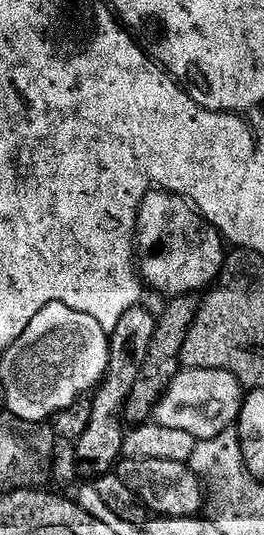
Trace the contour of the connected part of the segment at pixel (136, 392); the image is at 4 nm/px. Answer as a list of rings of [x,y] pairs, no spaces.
[[[188,294],[185,296],[176,296],[170,301],[171,304],[158,317],[158,328],[148,358],[141,365],[143,372],[139,376],[139,381],[134,381],[130,387],[130,393],[126,405],[123,407],[122,419],[131,426],[142,426],[154,417],[155,407],[159,400],[165,394],[165,390],[173,382],[173,378],[181,370],[181,361],[183,358],[183,347],[185,340],[191,330],[195,319],[199,317],[201,300],[198,295]]]

